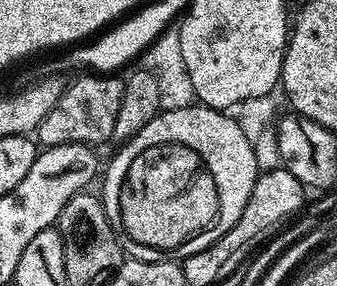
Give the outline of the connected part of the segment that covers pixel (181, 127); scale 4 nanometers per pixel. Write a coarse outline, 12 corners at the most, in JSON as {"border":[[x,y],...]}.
{"border":[[159,115],[103,175],[130,258],[182,261],[241,217],[239,122]]}

